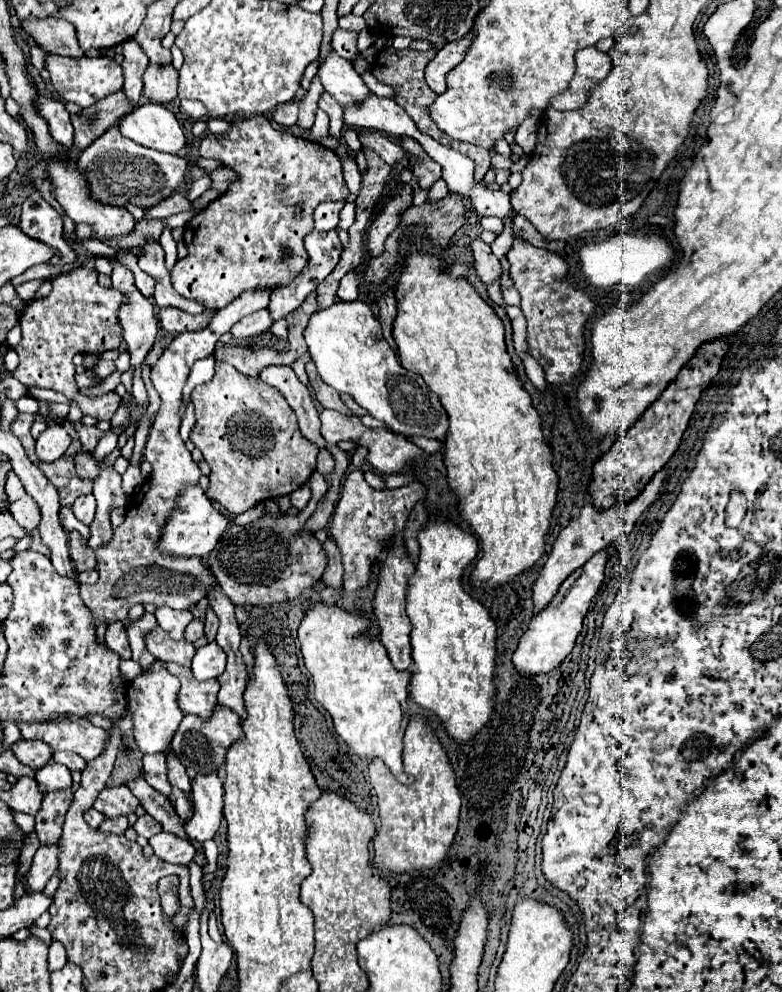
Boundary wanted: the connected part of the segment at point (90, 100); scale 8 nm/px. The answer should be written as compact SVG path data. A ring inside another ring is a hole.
M46 53L44 67L50 73L50 81L52 81L54 89L58 91L58 95L64 101L72 101L72 103L80 105L82 109L92 107L94 103L98 103L100 99L112 95L114 91L122 91L122 85L124 85L122 67L118 67L114 63L114 59L108 59L108 57L70 59L70 57L60 57L60 55Z

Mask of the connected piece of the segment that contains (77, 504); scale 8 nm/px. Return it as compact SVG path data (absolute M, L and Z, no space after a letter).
M82 495L78 501L74 501L74 515L84 523L90 525L96 515L96 499L94 495Z

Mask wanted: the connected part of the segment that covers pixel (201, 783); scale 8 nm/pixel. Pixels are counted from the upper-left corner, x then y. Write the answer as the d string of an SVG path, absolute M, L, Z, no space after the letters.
M218 773L196 775L192 783L194 817L184 825L186 835L194 841L204 843L212 839L222 821L222 779Z

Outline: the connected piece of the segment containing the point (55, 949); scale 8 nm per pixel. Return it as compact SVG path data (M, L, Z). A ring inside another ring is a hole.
M52 941L52 945L50 945L50 953L48 953L48 967L50 967L50 973L64 969L66 963L68 963L68 959L66 959L66 953L64 953L62 943Z

